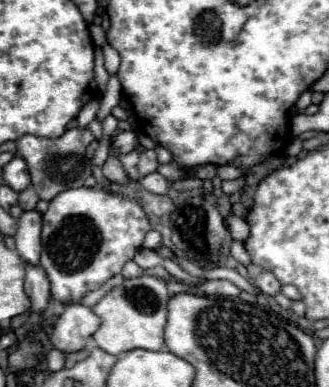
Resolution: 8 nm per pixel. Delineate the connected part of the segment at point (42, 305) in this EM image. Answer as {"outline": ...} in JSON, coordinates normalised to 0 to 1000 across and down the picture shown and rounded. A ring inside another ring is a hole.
{"outline":[[[76,685],[76,757],[94,773],[94,804],[131,809],[149,783],[149,721],[125,690]]]}

